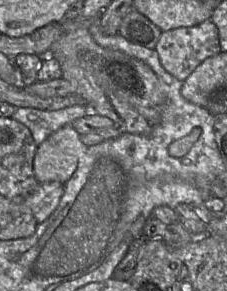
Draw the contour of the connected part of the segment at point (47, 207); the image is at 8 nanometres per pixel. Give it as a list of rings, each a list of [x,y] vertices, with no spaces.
[[[53,181],[39,183],[38,186],[24,199],[30,207],[38,224],[45,221],[57,208],[64,193],[64,184]]]

